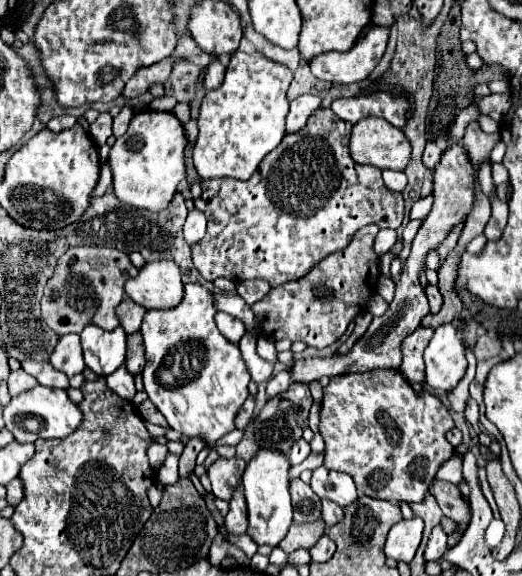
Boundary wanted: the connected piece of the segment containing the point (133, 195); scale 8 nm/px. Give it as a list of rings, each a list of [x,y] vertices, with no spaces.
[[[153,109],[139,111],[131,119],[127,135],[119,137],[109,151],[107,163],[113,173],[115,197],[131,207],[149,211],[161,211],[167,207],[177,191],[177,185],[185,179],[185,147],[187,139],[183,125],[173,113]]]

